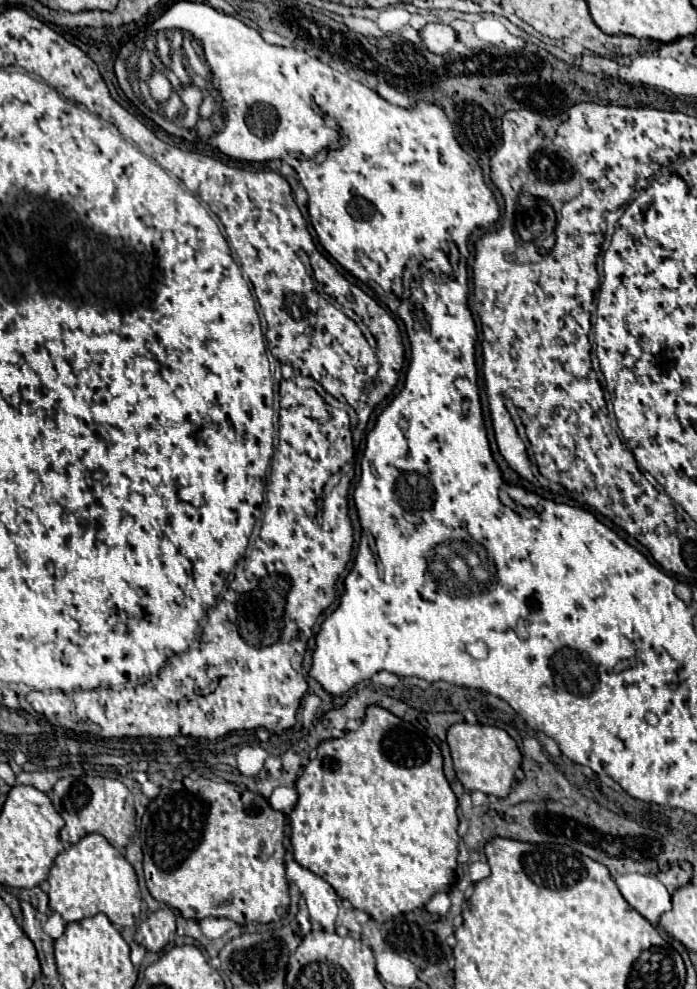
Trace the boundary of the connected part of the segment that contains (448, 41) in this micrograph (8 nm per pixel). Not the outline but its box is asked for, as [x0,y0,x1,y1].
[420,24,458,54]

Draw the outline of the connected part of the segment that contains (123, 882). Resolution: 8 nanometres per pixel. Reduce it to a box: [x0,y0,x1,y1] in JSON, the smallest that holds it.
[48,834,140,928]

